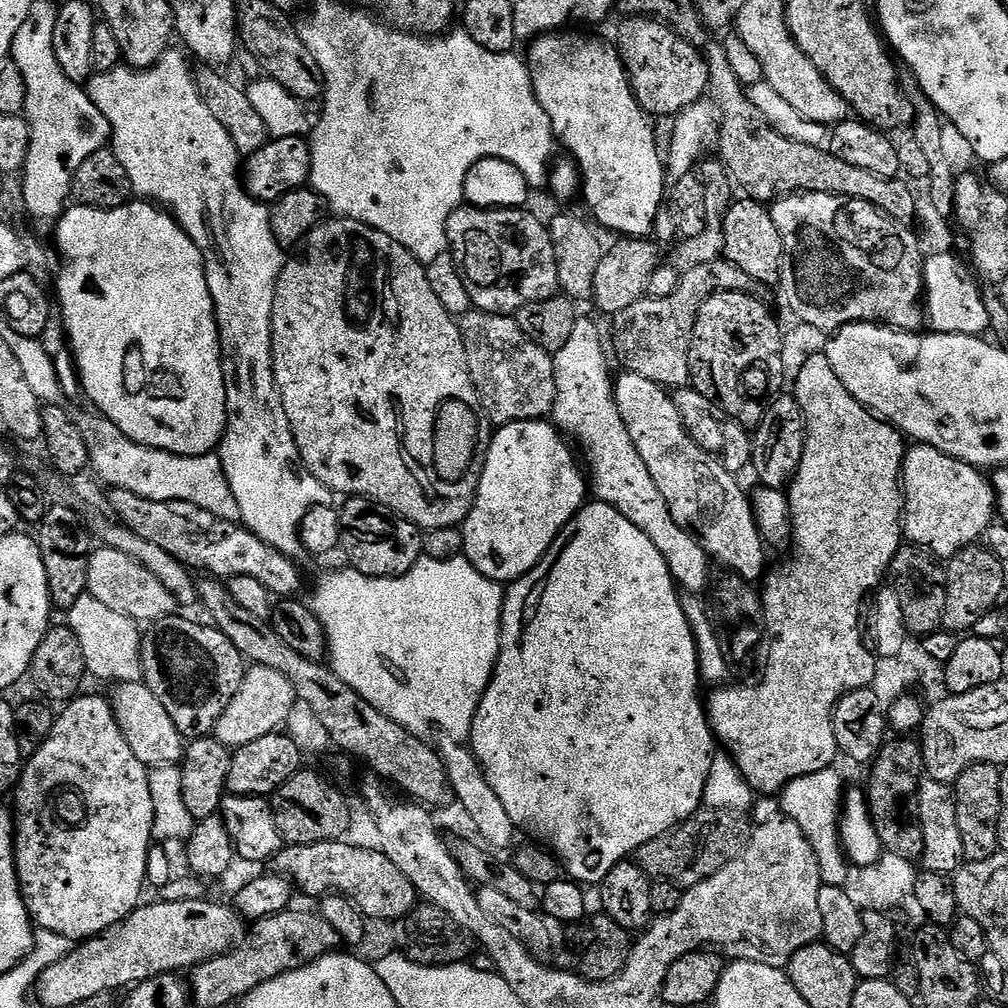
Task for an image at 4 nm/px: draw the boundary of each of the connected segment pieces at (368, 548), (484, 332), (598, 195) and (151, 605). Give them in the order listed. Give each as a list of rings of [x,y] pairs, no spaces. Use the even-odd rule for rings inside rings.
[[[348,498],[343,501],[344,508],[339,509],[340,540],[339,547],[348,555],[348,560],[353,569],[364,576],[404,576],[421,559],[422,553],[427,559],[448,560],[463,551],[464,537],[459,529],[440,528],[427,533],[428,538],[423,540],[421,529],[417,528],[406,518],[396,515],[389,508],[382,508],[375,500],[363,498]]]
[[[473,310],[459,317],[458,323],[468,369],[487,419],[496,426],[545,419],[556,401],[553,357],[539,348],[511,315]]]
[[[556,30],[551,34],[540,34],[531,41],[532,49],[526,55],[526,63],[528,65],[528,73],[532,76],[532,89],[538,98],[538,102],[542,106],[542,110],[548,119],[548,125],[552,128],[553,137],[557,141],[564,143],[564,148],[569,152],[571,159],[574,161],[579,171],[579,183],[582,185],[582,196],[588,203],[588,208],[592,211],[591,219],[597,225],[601,224],[604,228],[609,228],[612,232],[620,232],[624,238],[648,238],[653,234],[652,223],[656,220],[656,215],[661,215],[662,205],[666,200],[666,184],[664,188],[664,164],[660,161],[660,148],[656,145],[656,136],[652,133],[649,117],[636,100],[636,95],[632,93],[632,87],[628,81],[628,75],[624,69],[624,63],[620,61],[620,53],[616,51],[611,43],[603,44],[600,40],[591,40],[588,36],[575,36],[574,33],[568,32],[572,30]]]
[[[100,546],[95,552],[96,549],[88,556],[84,577],[87,595],[92,595],[100,608],[109,608],[117,617],[129,616],[132,620],[148,620],[147,622],[164,620],[177,611],[178,602],[174,594],[170,594],[170,590],[166,590],[166,586],[162,586],[162,582],[158,582],[154,574],[134,562],[134,558],[122,554],[122,550],[107,546]]]

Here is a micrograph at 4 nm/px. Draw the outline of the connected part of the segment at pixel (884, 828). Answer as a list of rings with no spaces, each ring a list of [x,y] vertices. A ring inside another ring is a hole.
[[[885,743],[876,753],[870,767],[872,777],[868,780],[868,788],[866,787],[868,811],[872,813],[872,825],[876,827],[881,845],[904,860],[919,857],[924,851],[922,830],[916,819],[916,792],[925,775],[921,745]]]

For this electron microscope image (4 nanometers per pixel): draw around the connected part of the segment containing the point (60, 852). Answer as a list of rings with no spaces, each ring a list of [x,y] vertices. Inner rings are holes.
[[[80,694],[67,705],[64,713],[55,717],[52,733],[42,741],[40,748],[32,757],[27,757],[20,781],[16,784],[16,808],[14,807],[14,855],[16,857],[16,877],[20,880],[20,895],[28,908],[28,915],[37,925],[40,924],[48,932],[56,936],[65,936],[71,942],[91,940],[93,936],[102,936],[105,932],[117,927],[128,919],[137,908],[141,907],[140,895],[146,891],[147,858],[149,847],[153,843],[156,826],[156,811],[150,794],[148,777],[149,769],[138,758],[134,758],[134,750],[126,742],[116,713],[107,699],[100,696],[84,696]]]

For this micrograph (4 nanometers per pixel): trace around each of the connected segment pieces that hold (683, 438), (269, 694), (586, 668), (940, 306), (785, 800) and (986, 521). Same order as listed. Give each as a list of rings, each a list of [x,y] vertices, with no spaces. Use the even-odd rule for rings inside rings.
[[[621,371],[615,377],[614,391],[618,414],[622,414],[630,442],[642,454],[642,462],[646,462],[658,494],[666,498],[674,522],[691,534],[709,557],[721,564],[721,569],[736,572],[749,582],[759,581],[766,572],[766,543],[752,516],[749,497],[746,492],[744,496],[736,481],[739,479],[717,457],[703,452],[692,441],[675,399],[660,385],[642,378],[642,374]]]
[[[251,665],[242,678],[242,686],[238,694],[226,706],[226,710],[218,718],[214,729],[214,739],[225,744],[229,750],[246,746],[250,742],[258,742],[258,738],[266,738],[271,732],[280,732],[283,724],[292,716],[292,707],[298,701],[294,686],[278,670],[270,670],[270,666]]]
[[[593,499],[585,503],[560,531],[539,564],[507,589],[500,615],[500,656],[492,671],[492,681],[488,683],[488,689],[484,691],[472,719],[470,750],[476,755],[486,782],[490,782],[490,790],[498,794],[506,814],[510,814],[517,829],[551,850],[563,871],[577,884],[600,886],[610,870],[631,857],[637,848],[666,835],[701,811],[704,787],[714,755],[714,737],[712,727],[708,725],[708,713],[702,692],[700,696],[700,688],[702,681],[696,639],[680,605],[678,585],[672,579],[662,554],[658,554],[658,546],[654,546],[654,542],[650,542],[650,538],[646,538],[646,534],[642,534],[630,518],[622,518],[614,506]]]
[[[948,252],[923,261],[924,290],[922,293],[922,312],[933,333],[941,336],[979,336],[983,337],[988,329],[986,305],[983,293],[975,282],[968,277],[966,269],[960,265],[956,254]]]
[[[835,767],[822,770],[818,782],[793,782],[779,793],[780,808],[785,817],[796,823],[808,842],[818,862],[821,881],[828,886],[844,886],[850,879],[850,865],[840,846],[840,814],[846,795],[844,780]]]
[[[916,442],[905,451],[902,532],[909,545],[927,550],[936,558],[951,558],[963,548],[975,545],[994,523],[997,512],[995,491],[981,469],[955,460],[929,444]]]

